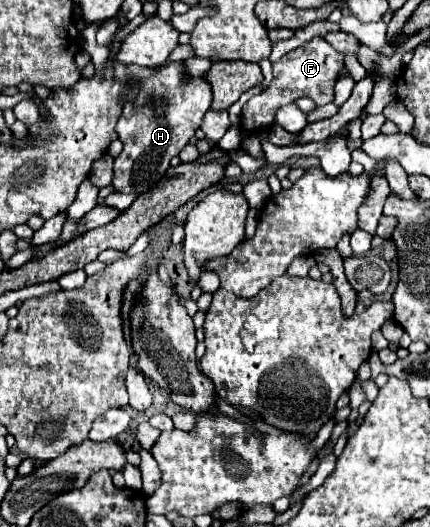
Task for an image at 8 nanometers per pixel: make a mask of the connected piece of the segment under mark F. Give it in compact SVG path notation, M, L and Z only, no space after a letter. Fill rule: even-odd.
M320 36L310 40L306 46L288 52L286 56L282 56L278 62L272 64L274 78L272 78L270 86L266 90L262 90L258 96L252 96L244 104L242 116L240 116L240 130L246 134L254 134L254 130L274 124L274 112L280 106L296 102L302 96L312 98L316 102L316 106L330 104L334 100L334 82L342 68L344 68L344 56L338 54L338 50L334 50Z

